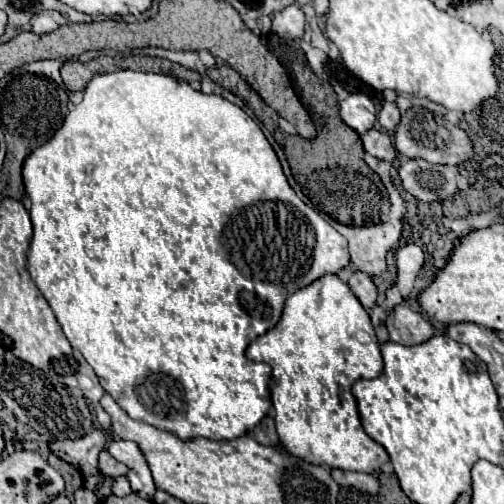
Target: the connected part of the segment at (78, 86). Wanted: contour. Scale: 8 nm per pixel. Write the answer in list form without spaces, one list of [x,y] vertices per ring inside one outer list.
[[[96,58],[96,60],[90,60],[88,64],[82,64],[78,60],[68,60],[62,64],[62,78],[64,78],[64,84],[68,90],[76,92],[76,90],[84,90],[86,84],[90,82],[90,78],[98,72],[106,72],[104,68],[104,62],[106,58]]]

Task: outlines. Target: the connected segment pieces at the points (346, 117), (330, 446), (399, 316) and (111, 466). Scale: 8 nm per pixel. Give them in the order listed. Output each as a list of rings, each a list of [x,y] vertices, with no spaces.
[[[350,94],[340,104],[340,118],[358,134],[370,130],[376,122],[376,108],[366,94]]]
[[[322,276],[310,286],[294,292],[286,298],[284,314],[280,322],[258,336],[246,350],[250,360],[266,362],[272,368],[272,376],[268,382],[272,404],[276,410],[276,430],[280,436],[280,446],[310,464],[324,464],[330,468],[354,470],[354,472],[378,472],[384,462],[388,462],[388,454],[384,446],[374,442],[362,428],[356,398],[350,388],[360,378],[376,378],[384,364],[378,348],[378,340],[374,328],[370,324],[368,312],[362,308],[358,298],[350,292],[350,288],[338,276]]]
[[[396,306],[386,318],[386,328],[392,342],[398,344],[422,344],[434,336],[434,326],[418,312],[408,306]]]
[[[106,448],[98,456],[98,466],[108,476],[124,476],[128,472],[128,468],[124,464],[118,464],[118,460],[114,456],[110,456],[110,452]]]

